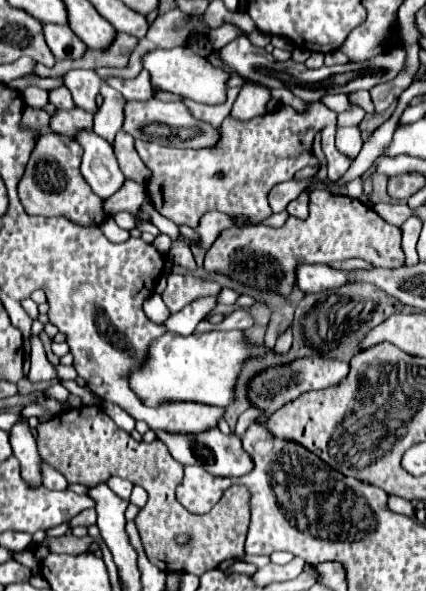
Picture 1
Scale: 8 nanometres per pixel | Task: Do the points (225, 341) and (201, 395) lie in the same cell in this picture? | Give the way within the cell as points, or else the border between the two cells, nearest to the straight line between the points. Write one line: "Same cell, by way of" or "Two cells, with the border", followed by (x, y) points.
Same cell, by way of (226, 369)

